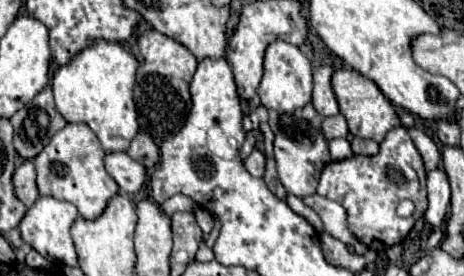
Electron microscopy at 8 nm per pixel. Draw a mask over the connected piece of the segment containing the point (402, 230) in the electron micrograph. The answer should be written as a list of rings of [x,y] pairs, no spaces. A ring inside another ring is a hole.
[[[395,128],[387,134],[385,142],[381,142],[381,150],[375,156],[351,156],[339,162],[329,162],[319,176],[317,194],[339,202],[345,208],[347,228],[355,234],[359,242],[375,252],[381,248],[385,250],[393,244],[403,242],[413,224],[427,210],[425,168],[421,154],[417,152],[407,130]],[[401,200],[411,200],[415,204],[415,212],[409,218],[401,218],[395,212]]]

